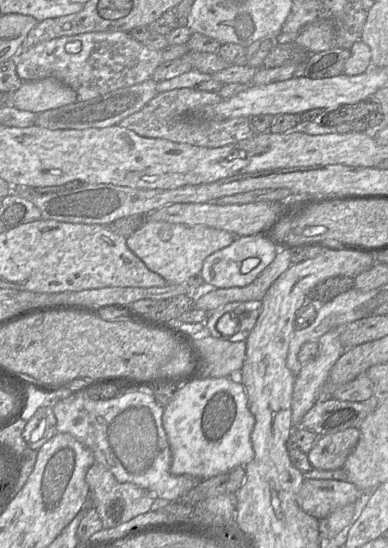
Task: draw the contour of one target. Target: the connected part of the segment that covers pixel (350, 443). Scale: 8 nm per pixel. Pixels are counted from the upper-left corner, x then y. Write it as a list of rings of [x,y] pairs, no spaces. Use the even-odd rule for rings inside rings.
[[[359,428],[318,436],[314,447],[307,454],[310,464],[321,470],[342,469],[359,438]]]

